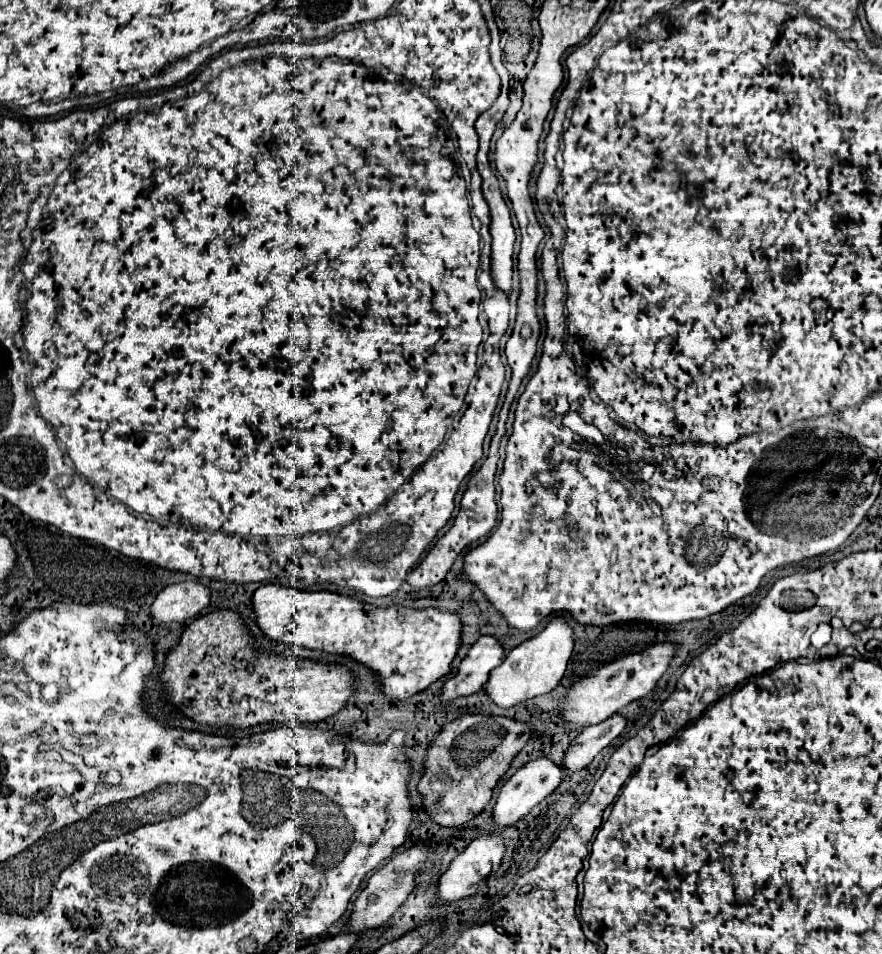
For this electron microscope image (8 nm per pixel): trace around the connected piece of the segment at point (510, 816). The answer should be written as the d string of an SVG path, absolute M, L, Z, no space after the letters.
M537 758L529 764L525 764L523 768L519 768L499 790L499 798L495 802L495 808L491 812L491 820L495 826L513 826L515 822L519 822L521 818L525 818L545 796L549 796L557 786L561 784L561 768L557 764L553 764L551 760L545 758Z

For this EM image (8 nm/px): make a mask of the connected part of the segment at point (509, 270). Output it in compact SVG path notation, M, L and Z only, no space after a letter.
M477 162L479 174L483 178L483 196L491 210L491 276L495 286L509 296L511 294L511 274L513 274L513 244L515 230L511 224L509 208L501 196L497 176L493 174L489 162Z

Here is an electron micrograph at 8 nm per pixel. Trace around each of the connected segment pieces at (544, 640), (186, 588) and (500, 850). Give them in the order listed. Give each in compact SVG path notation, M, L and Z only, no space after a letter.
M557 616L535 638L525 640L523 644L513 648L503 658L503 662L491 672L483 690L499 708L513 708L529 698L549 694L563 678L571 652L573 652L573 630L565 618Z
M181 582L167 586L151 604L153 624L185 622L197 616L209 604L209 588L199 582Z
M489 834L489 836L481 836L477 840L473 840L449 866L449 870L445 874L441 874L439 882L437 882L437 888L435 888L435 894L437 894L437 902L453 902L453 900L461 900L461 898L467 898L467 896L473 896L475 892L479 892L481 888L485 888L485 880L489 874L497 872L499 864L501 864L501 858L505 854L505 846L503 846L503 840L495 834Z

